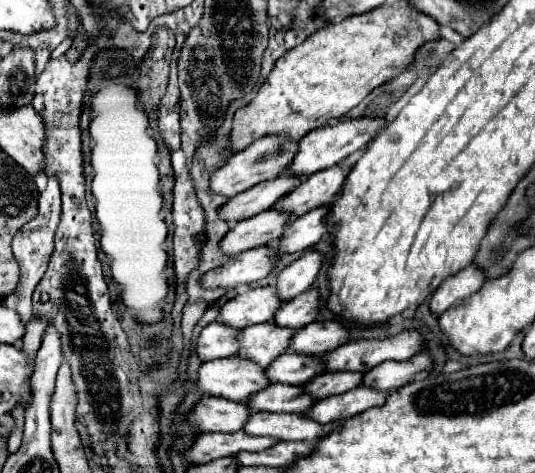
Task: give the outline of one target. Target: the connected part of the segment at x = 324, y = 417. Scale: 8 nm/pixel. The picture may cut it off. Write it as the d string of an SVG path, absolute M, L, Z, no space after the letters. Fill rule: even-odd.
M355 387L343 395L317 401L307 415L319 423L343 421L351 415L359 415L359 411L367 411L367 407L381 407L385 399L387 393L383 391L371 391L371 387Z

